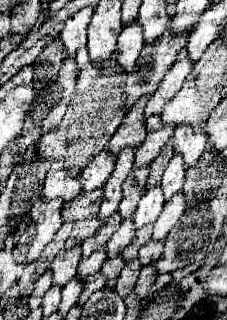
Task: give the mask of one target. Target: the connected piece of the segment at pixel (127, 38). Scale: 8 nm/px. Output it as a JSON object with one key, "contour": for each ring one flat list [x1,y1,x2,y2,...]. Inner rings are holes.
{"contour":[[134,19,132,23,128,23,128,27,122,29,118,37,118,45,116,45,118,63,124,67,126,73,132,71,142,47,144,47,144,37,140,35,140,23,136,23]]}

